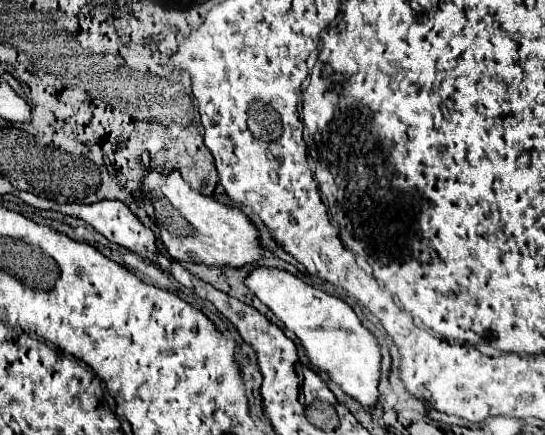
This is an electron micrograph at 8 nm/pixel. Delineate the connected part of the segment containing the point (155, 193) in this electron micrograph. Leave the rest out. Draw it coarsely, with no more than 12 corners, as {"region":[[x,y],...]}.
{"region":[[159,174],[139,192],[173,260],[241,268],[263,256],[239,208]]}

